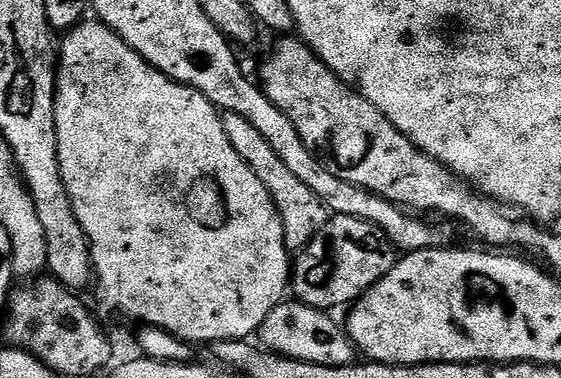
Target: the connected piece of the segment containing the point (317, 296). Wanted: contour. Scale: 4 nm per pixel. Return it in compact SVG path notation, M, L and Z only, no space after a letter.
M333 216L319 234L318 243L309 245L297 257L300 258L297 261L295 258L290 273L290 289L296 292L293 293L295 300L312 305L315 309L332 311L335 305L351 306L371 285L386 276L397 263L398 250L376 225L358 218Z

